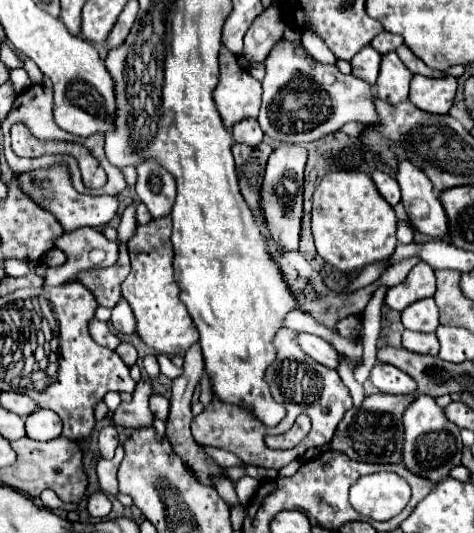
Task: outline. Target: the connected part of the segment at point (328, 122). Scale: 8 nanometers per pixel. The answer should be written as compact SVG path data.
M281 39L279 43L275 43L269 57L265 59L265 67L267 73L263 79L263 103L257 121L261 131L279 143L309 143L321 139L323 135L339 131L349 121L357 121L363 125L375 125L379 121L373 107L371 85L355 79L353 75L339 73L335 65L315 63L301 45L291 45L289 41Z

